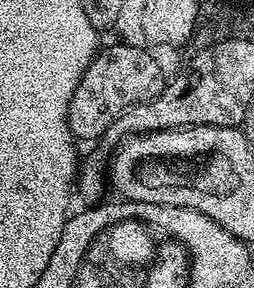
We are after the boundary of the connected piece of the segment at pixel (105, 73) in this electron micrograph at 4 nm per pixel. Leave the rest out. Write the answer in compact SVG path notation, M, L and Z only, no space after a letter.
M111 44L100 47L95 57L89 62L77 90L73 92L73 98L69 102L67 111L67 125L76 141L95 140L98 136L107 136L110 133L113 122L125 110L129 110L134 104L144 104L161 94L165 83L163 68L159 60L146 47L138 48L135 44Z

